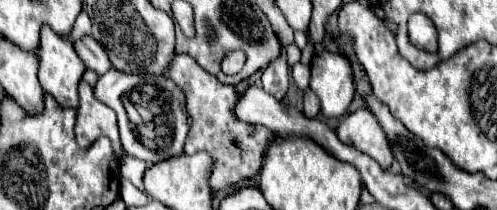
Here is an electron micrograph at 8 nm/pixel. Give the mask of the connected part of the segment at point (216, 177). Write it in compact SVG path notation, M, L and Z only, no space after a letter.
M190 55L174 57L172 79L182 89L186 97L186 109L192 117L192 127L186 137L184 153L192 155L196 151L208 151L214 157L210 187L214 191L220 191L242 179L256 177L262 169L262 157L266 153L266 145L274 137L274 131L266 131L266 127L258 127L234 119L234 103L240 97L236 87L220 83L214 75L204 71Z

